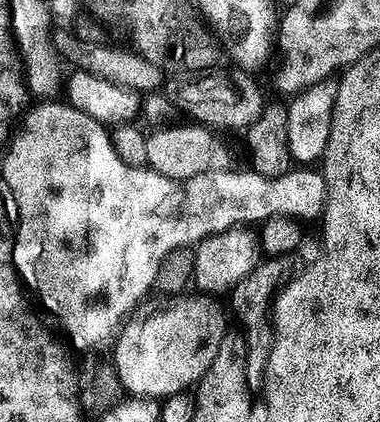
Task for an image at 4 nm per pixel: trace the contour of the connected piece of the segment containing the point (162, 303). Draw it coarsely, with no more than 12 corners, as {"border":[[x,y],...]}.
{"border":[[216,296],[142,301],[112,342],[126,394],[196,386],[227,325]]}

